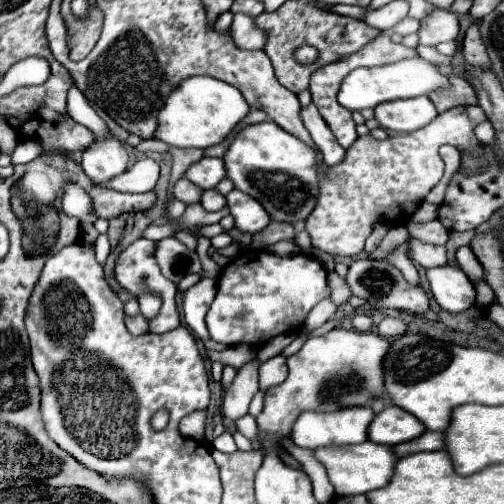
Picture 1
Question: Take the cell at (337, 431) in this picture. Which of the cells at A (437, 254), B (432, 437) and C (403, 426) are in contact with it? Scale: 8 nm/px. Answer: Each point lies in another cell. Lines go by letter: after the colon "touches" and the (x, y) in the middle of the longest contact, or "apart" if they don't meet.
A: apart
B: apart
C: touches (368, 426)

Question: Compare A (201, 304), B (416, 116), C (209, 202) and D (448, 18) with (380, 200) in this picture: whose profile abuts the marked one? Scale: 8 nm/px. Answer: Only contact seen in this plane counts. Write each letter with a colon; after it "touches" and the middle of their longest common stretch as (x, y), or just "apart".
A: apart
B: touches (414, 130)
C: apart
D: apart

